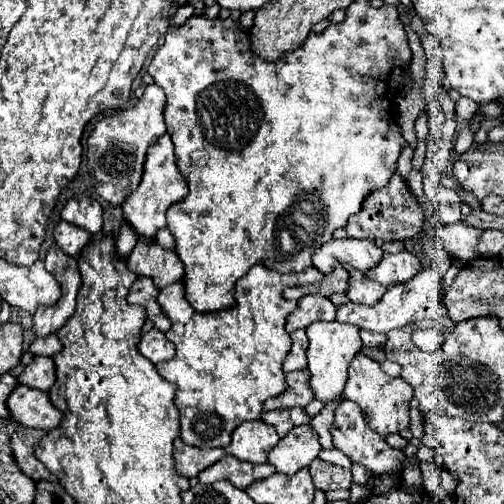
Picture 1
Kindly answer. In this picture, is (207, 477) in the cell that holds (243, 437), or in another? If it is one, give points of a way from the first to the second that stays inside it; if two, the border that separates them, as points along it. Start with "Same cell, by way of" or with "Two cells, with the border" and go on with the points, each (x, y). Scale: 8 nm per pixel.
Two cells, with the border (227, 453), (231, 454), (232, 456), (235, 456), (236, 458), (238, 458), (238, 460), (252, 462), (252, 464), (263, 464), (268, 461)

